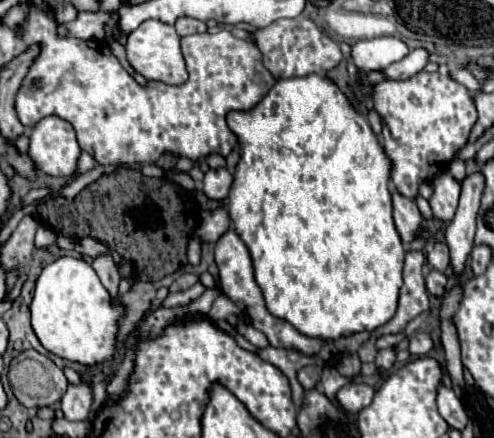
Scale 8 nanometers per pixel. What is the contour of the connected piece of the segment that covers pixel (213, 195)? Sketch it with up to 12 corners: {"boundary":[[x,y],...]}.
{"boundary":[[227,168],[209,170],[203,192],[211,200],[225,200],[233,176]]}

